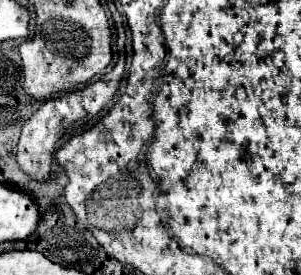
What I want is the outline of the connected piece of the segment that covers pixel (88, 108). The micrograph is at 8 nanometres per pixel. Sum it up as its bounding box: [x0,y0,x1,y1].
[17,24,125,181]

